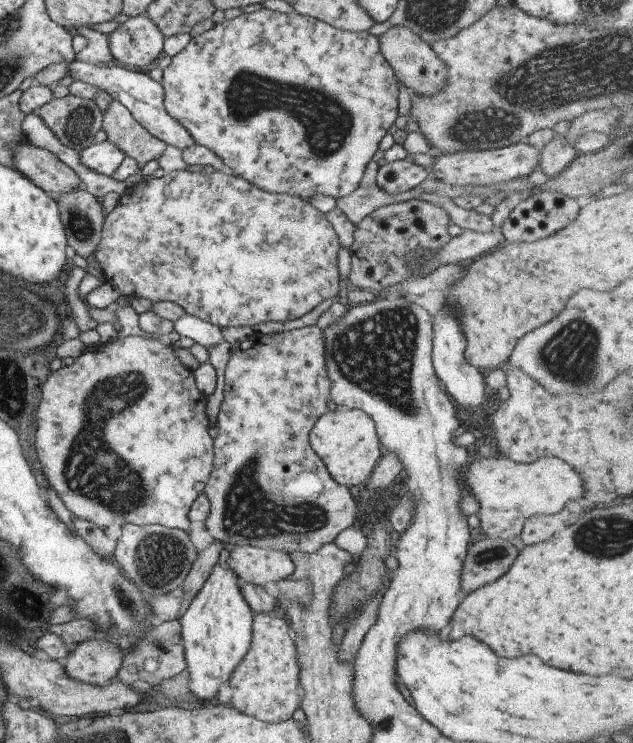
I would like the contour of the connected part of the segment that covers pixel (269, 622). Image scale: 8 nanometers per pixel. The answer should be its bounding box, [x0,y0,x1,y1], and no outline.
[229,613,301,722]

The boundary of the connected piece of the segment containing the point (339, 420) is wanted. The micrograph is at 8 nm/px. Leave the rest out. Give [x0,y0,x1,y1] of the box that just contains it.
[307,408,381,489]

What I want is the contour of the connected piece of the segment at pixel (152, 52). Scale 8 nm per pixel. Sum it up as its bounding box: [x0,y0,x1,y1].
[105,15,164,70]

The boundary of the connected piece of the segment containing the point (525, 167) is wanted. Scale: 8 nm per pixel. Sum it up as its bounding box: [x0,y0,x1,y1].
[429,140,540,186]

